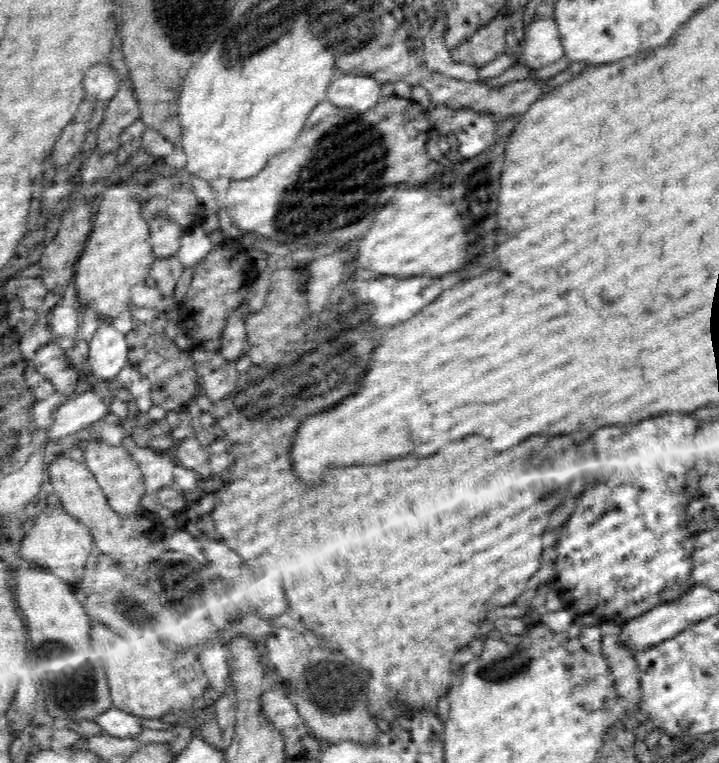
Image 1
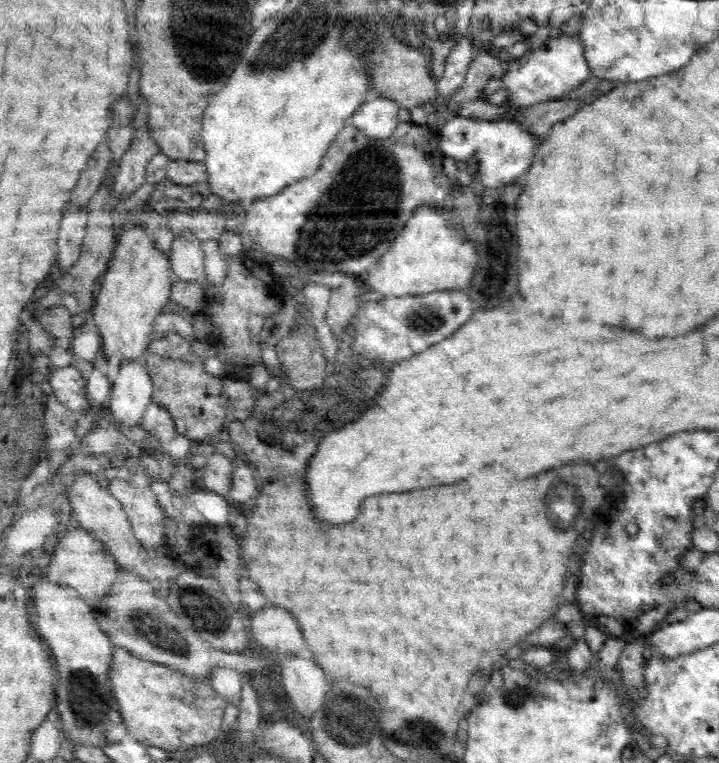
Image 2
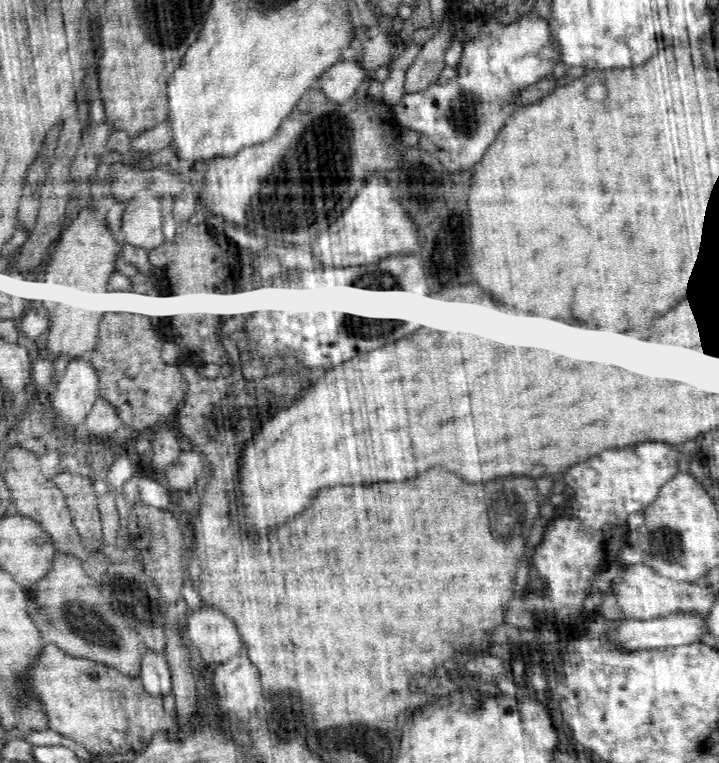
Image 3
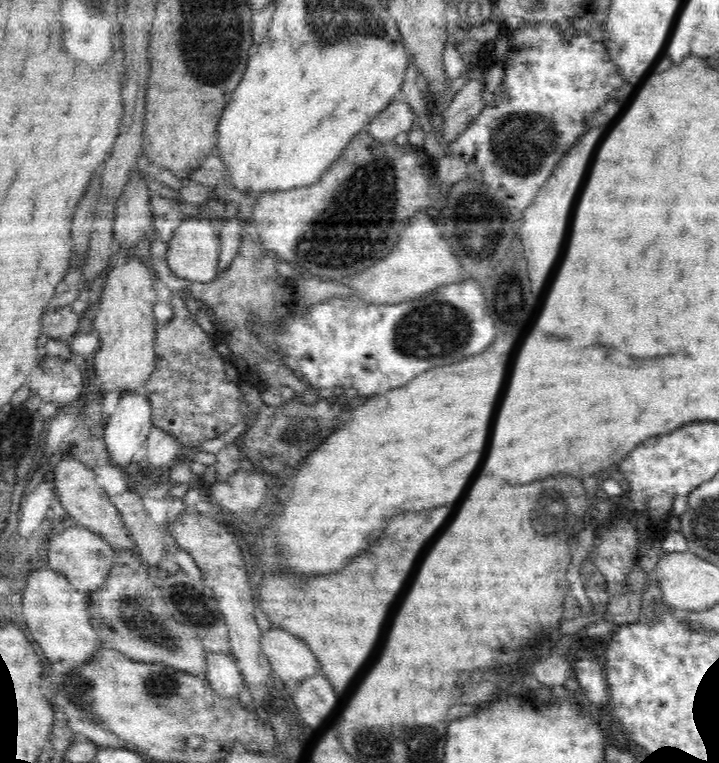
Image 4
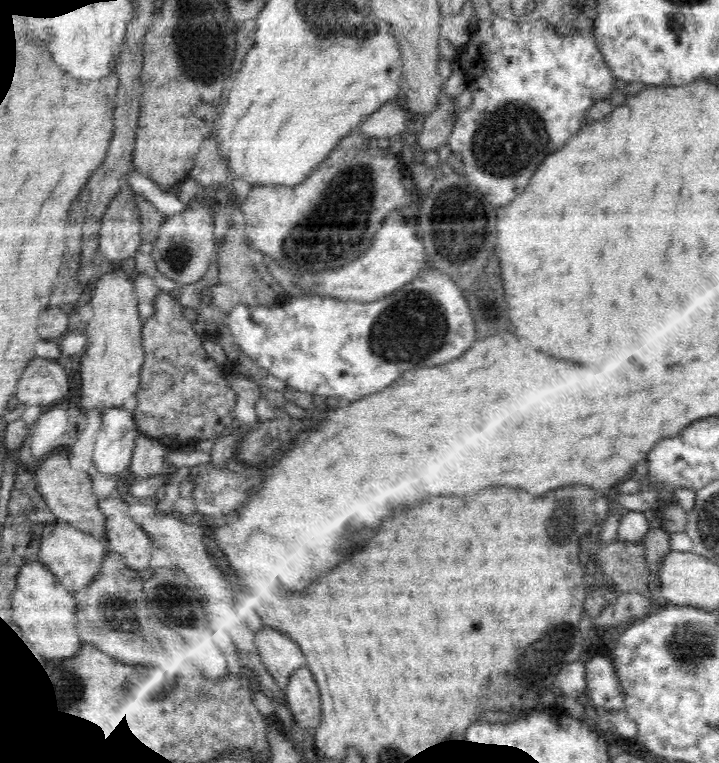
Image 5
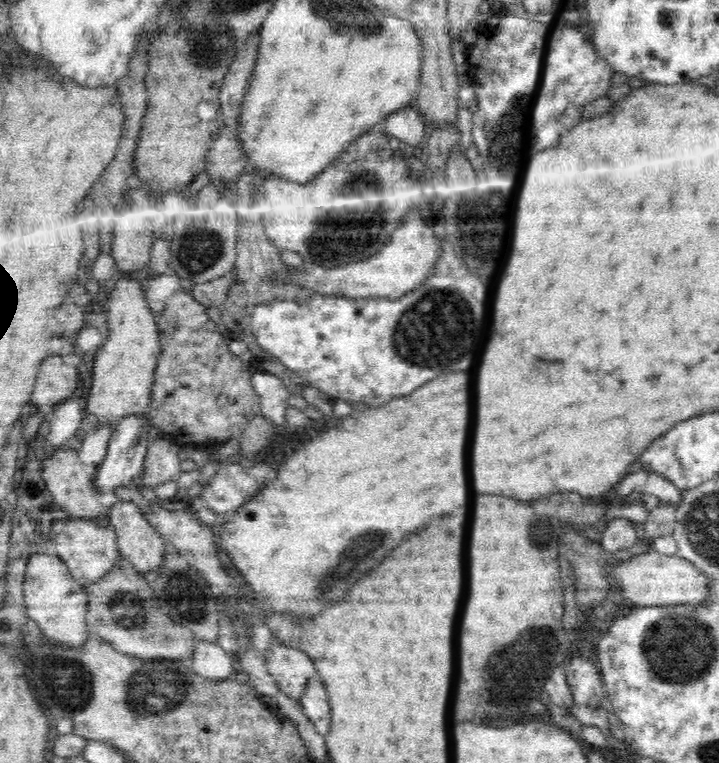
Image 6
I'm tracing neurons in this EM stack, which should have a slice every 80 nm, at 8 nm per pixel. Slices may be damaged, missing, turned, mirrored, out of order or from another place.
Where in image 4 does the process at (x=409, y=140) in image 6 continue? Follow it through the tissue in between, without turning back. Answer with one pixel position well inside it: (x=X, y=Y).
(x=397, y=118)

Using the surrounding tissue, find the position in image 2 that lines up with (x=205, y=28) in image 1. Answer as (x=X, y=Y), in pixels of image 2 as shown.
(x=225, y=53)

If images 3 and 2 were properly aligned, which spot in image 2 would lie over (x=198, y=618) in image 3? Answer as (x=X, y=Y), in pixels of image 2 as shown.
(x=258, y=624)

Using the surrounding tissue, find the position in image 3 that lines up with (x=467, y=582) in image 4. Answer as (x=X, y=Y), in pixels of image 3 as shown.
(x=423, y=586)

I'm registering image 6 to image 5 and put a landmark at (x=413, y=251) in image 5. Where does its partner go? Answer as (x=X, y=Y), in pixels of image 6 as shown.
(x=440, y=249)

